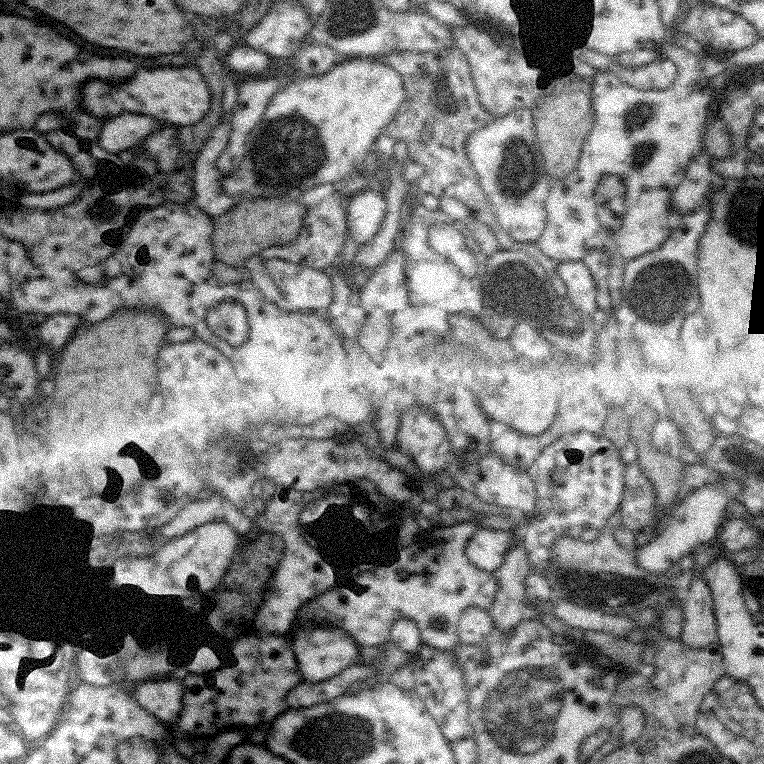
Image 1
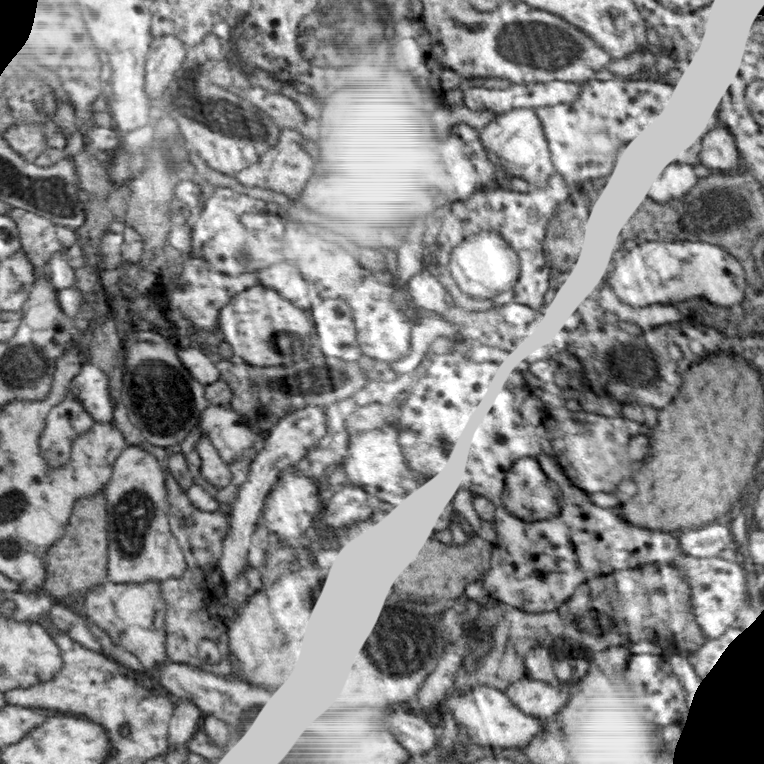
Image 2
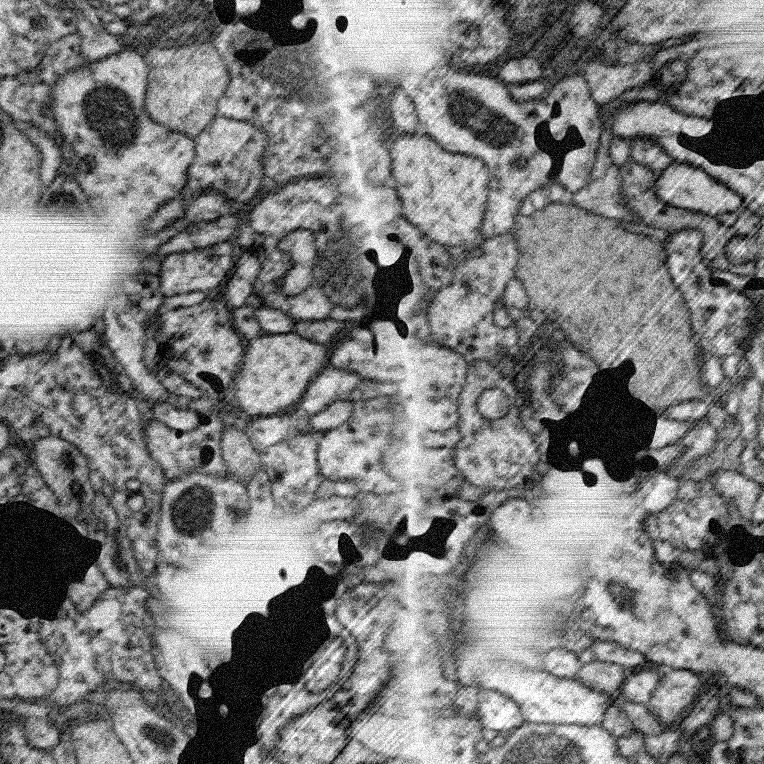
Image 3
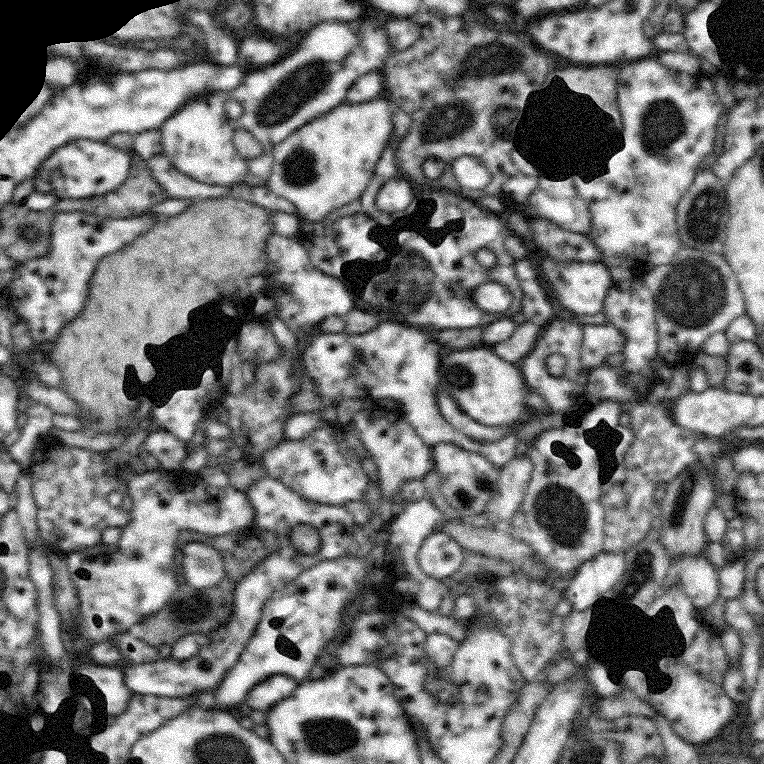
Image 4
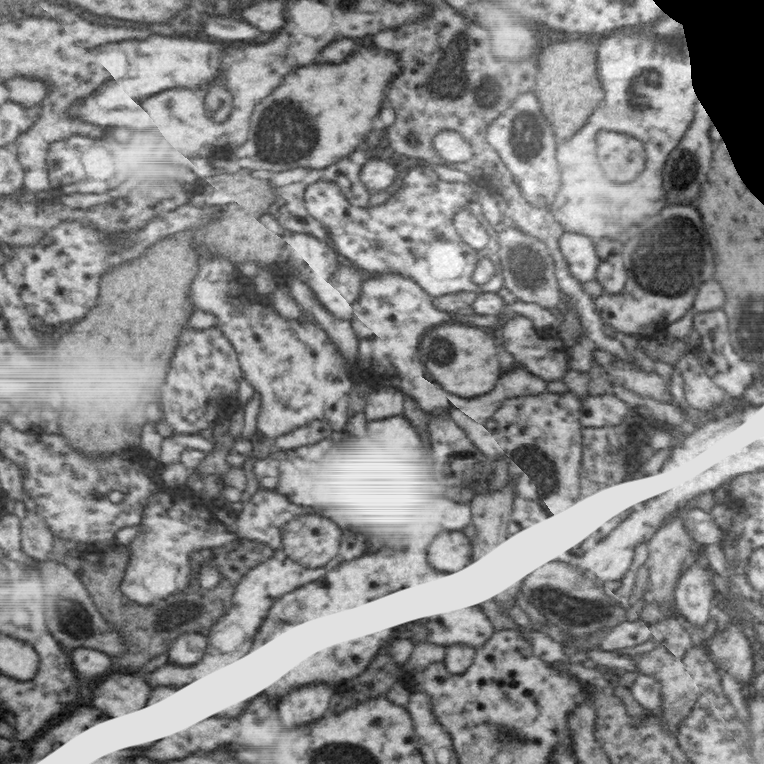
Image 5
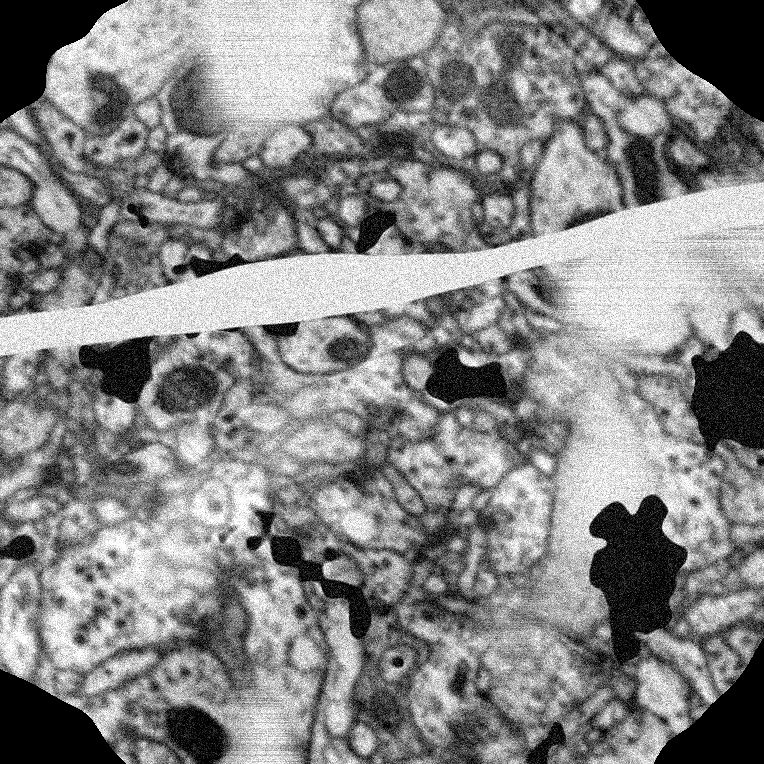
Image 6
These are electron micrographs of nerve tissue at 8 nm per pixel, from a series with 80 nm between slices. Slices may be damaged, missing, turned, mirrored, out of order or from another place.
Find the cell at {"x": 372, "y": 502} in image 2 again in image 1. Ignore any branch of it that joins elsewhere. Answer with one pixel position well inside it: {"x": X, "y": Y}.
{"x": 320, "y": 244}

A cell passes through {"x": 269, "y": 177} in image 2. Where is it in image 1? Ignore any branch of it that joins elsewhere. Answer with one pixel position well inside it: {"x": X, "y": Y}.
{"x": 575, "y": 499}

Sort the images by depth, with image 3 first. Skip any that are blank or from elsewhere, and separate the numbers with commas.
3, 4, 6, 5, 1, 2

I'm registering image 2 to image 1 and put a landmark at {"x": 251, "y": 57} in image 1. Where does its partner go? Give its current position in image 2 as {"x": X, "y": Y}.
{"x": 420, "y": 740}

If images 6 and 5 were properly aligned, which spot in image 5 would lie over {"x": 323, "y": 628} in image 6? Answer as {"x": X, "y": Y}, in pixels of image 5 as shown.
{"x": 293, "y": 585}

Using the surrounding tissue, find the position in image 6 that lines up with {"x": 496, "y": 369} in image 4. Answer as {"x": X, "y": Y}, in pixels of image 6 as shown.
{"x": 323, "y": 324}

